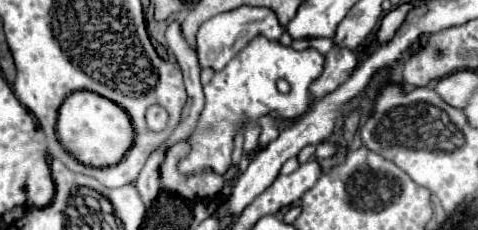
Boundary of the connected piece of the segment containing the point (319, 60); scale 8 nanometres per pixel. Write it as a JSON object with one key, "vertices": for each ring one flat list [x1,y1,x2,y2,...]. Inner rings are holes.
{"vertices":[[257,35,243,51,237,53,235,59,229,61,225,69,213,75,209,85,203,87,205,107,199,115,195,131,187,139,191,151,179,161,179,171,183,175,195,175,209,169,217,175,225,175,231,167,235,133,243,129,245,123,257,121,263,115,277,113,283,119,295,119,307,113,313,105,309,85,321,77,323,65,325,57,313,47,307,47,307,51,295,51,293,47,285,47,279,41,269,41,267,37],[279,79,289,81,289,93,279,93]]}

